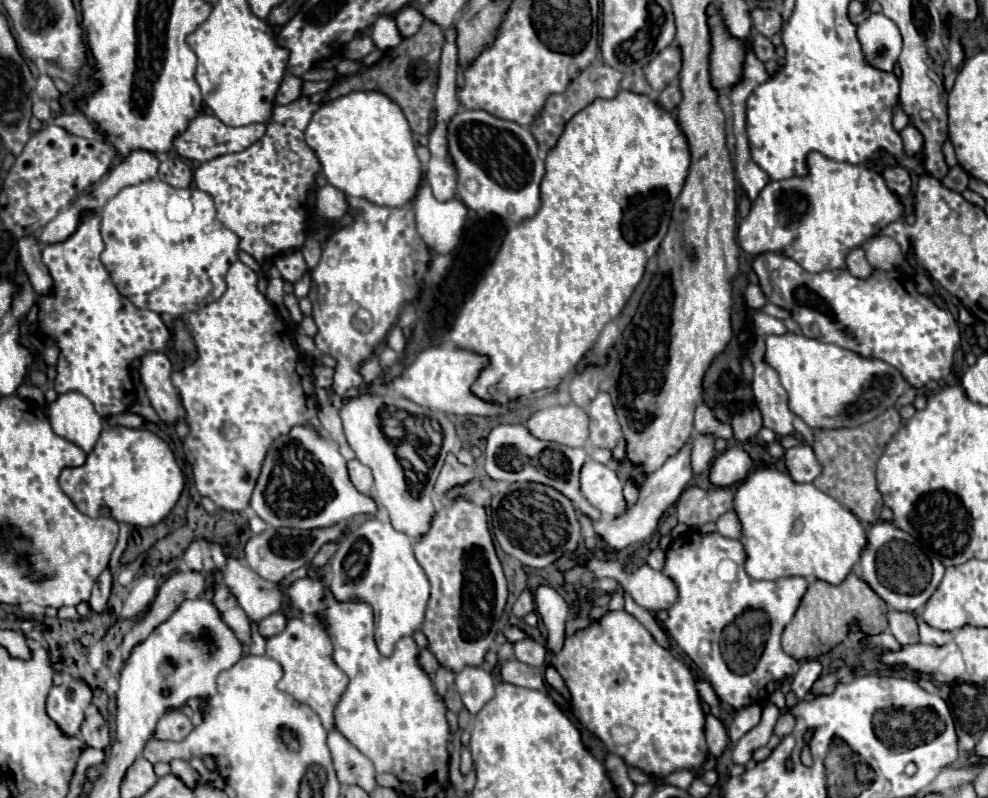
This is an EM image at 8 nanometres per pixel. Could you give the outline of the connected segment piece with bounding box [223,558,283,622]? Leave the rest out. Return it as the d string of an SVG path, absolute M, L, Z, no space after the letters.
M229 558L227 560L227 572L223 578L223 584L233 592L239 606L245 610L245 614L259 622L281 608L281 588L269 580L263 580L259 574L251 572L241 560Z

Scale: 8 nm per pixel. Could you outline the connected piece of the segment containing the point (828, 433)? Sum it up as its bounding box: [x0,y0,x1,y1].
[813,408,901,524]

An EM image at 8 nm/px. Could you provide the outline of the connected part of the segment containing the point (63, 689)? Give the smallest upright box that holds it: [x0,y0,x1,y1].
[47,680,91,736]

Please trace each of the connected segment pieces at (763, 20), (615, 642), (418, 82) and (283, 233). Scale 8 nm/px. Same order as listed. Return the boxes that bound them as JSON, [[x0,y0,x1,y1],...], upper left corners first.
[[751,8,783,38],[553,610,709,776],[321,20,445,134],[193,96,321,264]]

